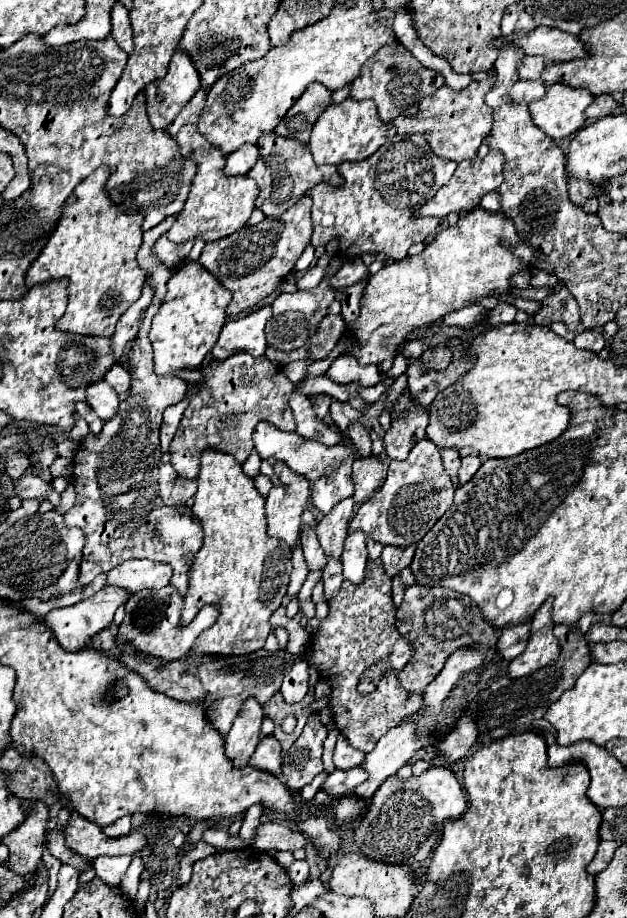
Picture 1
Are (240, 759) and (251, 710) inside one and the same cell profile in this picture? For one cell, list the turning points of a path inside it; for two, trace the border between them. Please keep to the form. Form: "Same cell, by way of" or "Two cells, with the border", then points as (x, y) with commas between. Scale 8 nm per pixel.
Same cell, by way of (246, 735)

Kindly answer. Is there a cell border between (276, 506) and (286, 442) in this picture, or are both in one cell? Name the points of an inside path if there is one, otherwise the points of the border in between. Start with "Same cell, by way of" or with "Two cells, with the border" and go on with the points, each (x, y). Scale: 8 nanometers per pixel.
Two cells, with the border (278, 462), (282, 461), (283, 463), (288, 464), (288, 466), (295, 473), (299, 473), (299, 475), (304, 475), (308, 480), (310, 480), (312, 484)

